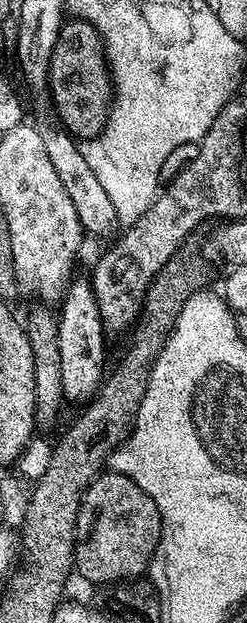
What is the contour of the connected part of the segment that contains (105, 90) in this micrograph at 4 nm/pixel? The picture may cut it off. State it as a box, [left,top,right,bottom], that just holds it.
[48,19,114,137]

